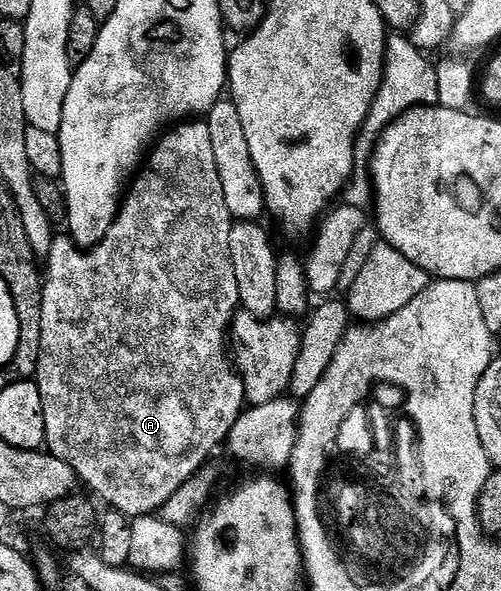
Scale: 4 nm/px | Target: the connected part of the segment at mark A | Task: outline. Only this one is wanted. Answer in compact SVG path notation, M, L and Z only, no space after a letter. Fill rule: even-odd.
M184 122L159 137L142 171L131 181L116 221L101 244L85 250L67 235L61 234L53 239L52 249L46 257L46 271L42 276L42 346L34 377L42 394L45 447L51 455L76 471L79 481L88 486L89 493L97 492L108 503L109 509L131 519L159 513L164 504L174 498L176 491L211 461L208 459L212 451L227 441L234 422L238 422L246 407L244 383L230 355L232 317L240 308L238 278L234 274L234 262L230 262L233 223L230 210L226 210L226 194L222 194L222 178L218 178L218 162L214 162L214 142L208 125L204 122Z

